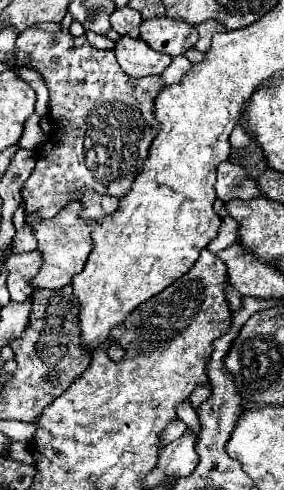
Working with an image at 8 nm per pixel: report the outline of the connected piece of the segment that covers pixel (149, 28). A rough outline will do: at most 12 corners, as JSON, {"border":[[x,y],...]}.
{"border":[[161,16],[143,20],[141,40],[169,56],[185,54],[197,30]]}

